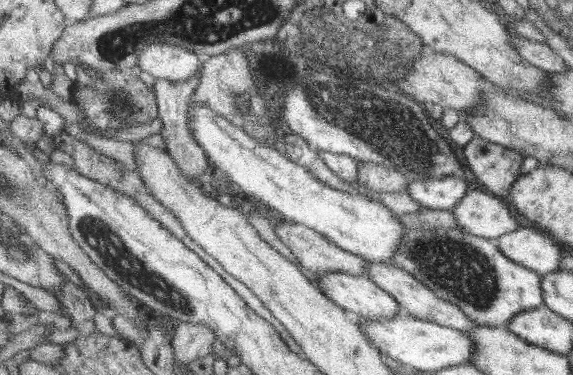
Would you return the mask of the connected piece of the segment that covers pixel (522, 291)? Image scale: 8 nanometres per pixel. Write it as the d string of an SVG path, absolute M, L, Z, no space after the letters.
M445 225L438 228L416 227L408 228L404 234L404 245L396 252L393 263L406 269L410 275L416 276L422 283L427 284L440 299L448 299L470 319L480 326L503 327L517 314L534 310L543 304L543 289L541 277L531 268L510 260L501 251L497 240L481 238L459 228L448 228Z

